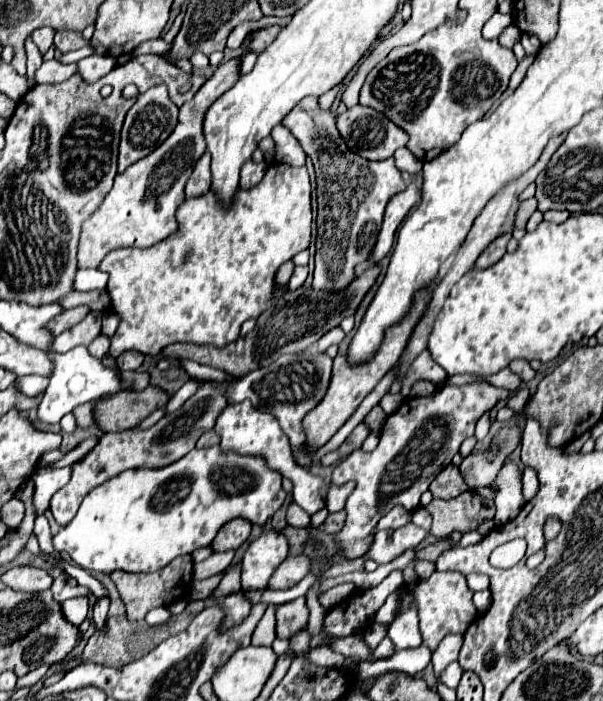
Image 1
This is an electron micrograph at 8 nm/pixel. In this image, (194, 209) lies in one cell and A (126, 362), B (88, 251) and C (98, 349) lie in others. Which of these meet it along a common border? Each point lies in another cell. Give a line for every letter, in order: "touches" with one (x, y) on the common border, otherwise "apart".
A: touches (133, 350)
B: touches (155, 243)
C: touches (109, 345)

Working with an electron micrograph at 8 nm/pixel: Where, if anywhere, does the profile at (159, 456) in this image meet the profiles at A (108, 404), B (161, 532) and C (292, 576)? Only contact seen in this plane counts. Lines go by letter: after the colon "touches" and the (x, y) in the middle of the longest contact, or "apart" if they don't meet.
A: touches (117, 431)
B: touches (122, 472)
C: apart

